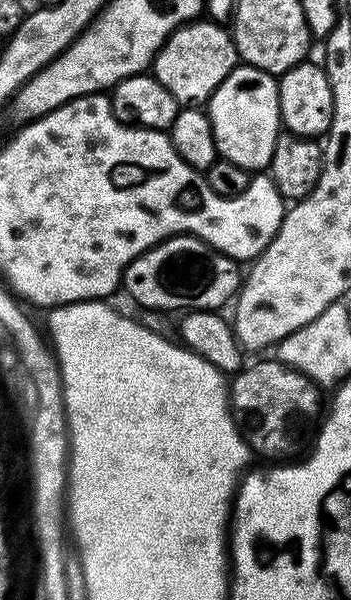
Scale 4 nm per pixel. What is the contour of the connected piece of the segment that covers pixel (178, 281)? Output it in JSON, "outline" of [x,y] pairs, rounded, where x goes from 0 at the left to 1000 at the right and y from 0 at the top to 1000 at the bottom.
{"outline":[[[510,390],[476,397],[470,403],[453,403],[430,417],[416,417],[376,440],[359,445],[353,458],[353,483],[362,483],[387,502],[427,517],[507,517],[504,520],[538,520],[547,517],[630,518],[644,502],[675,492],[692,468],[692,452],[670,432],[630,423],[624,417],[607,417],[587,403],[538,390]]]}

